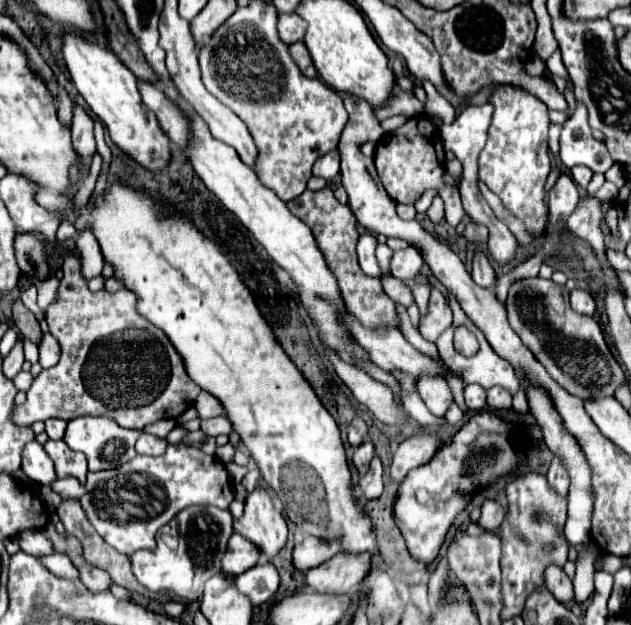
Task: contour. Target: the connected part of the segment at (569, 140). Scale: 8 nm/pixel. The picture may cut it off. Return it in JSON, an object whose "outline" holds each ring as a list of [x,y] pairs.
{"outline":[[[578,101],[577,105],[574,116],[562,124],[560,160],[566,168],[582,164],[592,168],[594,172],[604,174],[614,164],[614,160],[610,158],[606,144],[596,142],[596,138],[592,138],[586,106]]]}

